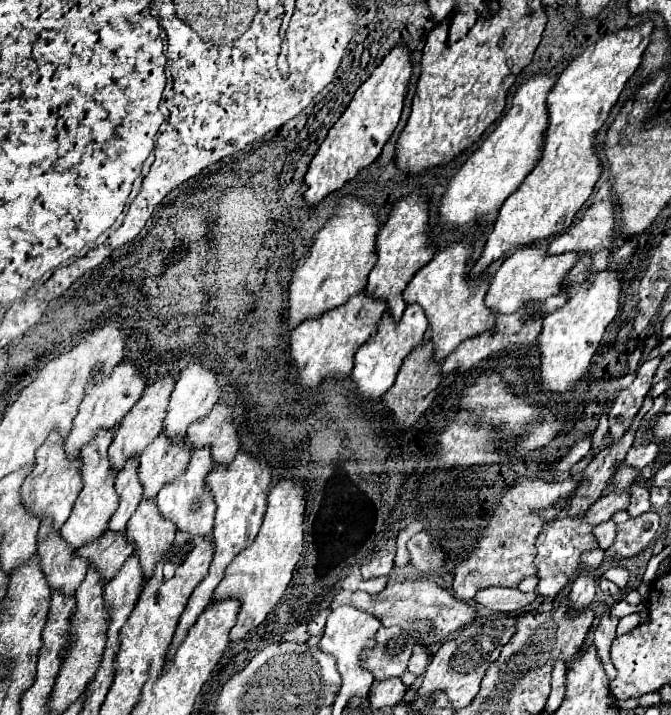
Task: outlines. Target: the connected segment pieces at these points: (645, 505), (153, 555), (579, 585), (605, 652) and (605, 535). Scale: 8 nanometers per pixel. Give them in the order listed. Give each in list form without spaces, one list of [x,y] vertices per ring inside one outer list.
[[[652,479],[632,485],[632,493],[630,493],[630,505],[628,505],[628,513],[630,517],[638,517],[642,513],[646,513],[650,509],[650,483]]]
[[[140,501],[138,511],[128,521],[124,537],[134,545],[134,555],[138,557],[144,573],[144,585],[154,575],[164,551],[174,543],[174,535],[174,525],[158,517],[158,507],[154,501]]]
[[[588,571],[586,573],[580,573],[576,577],[576,581],[572,583],[572,589],[570,589],[570,611],[578,613],[578,611],[584,611],[586,607],[590,607],[590,603],[594,601],[596,597],[596,579],[594,579],[596,573]]]
[[[604,615],[600,619],[598,629],[594,631],[594,635],[596,635],[594,647],[596,647],[596,653],[598,653],[600,661],[602,661],[602,665],[604,665],[608,681],[616,679],[616,667],[610,661],[610,645],[616,639],[616,625],[618,625],[618,619],[610,619],[610,615]]]
[[[606,521],[602,523],[594,533],[598,533],[598,539],[600,539],[600,547],[602,549],[608,549],[614,539],[616,539],[616,523],[614,521]]]

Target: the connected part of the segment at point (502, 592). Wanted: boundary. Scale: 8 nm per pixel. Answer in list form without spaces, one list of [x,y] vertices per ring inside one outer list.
[[[490,587],[478,591],[476,601],[492,611],[502,611],[502,613],[514,613],[524,609],[526,605],[534,603],[538,597],[536,591],[532,593],[522,593],[520,589],[502,589],[502,587]]]

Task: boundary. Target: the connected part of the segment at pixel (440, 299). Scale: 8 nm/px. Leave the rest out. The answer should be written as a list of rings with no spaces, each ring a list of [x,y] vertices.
[[[470,241],[450,243],[446,249],[434,255],[434,259],[412,277],[408,287],[404,289],[404,303],[418,303],[428,317],[430,323],[430,345],[434,349],[434,361],[442,363],[460,343],[482,335],[494,325],[494,313],[486,309],[484,295],[488,283],[484,279],[470,279],[466,275],[466,261],[470,259],[472,245]]]

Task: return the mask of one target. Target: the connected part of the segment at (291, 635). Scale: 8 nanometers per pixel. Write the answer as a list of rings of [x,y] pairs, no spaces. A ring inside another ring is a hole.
[[[304,625],[288,631],[283,637],[283,641],[294,641],[294,643],[306,643],[308,641],[308,631]]]

